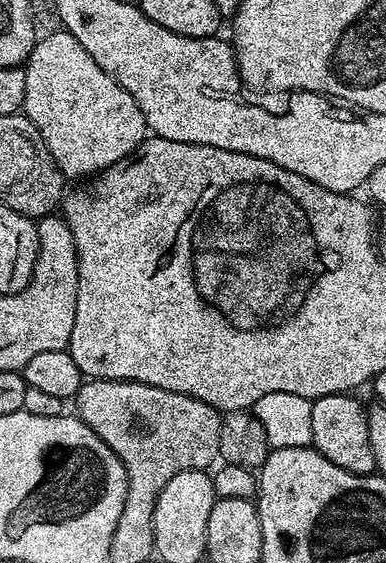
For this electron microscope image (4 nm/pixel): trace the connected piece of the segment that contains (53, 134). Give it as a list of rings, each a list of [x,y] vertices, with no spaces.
[[[55,28],[51,34],[46,34],[37,39],[32,48],[29,58],[24,63],[26,71],[26,79],[24,80],[24,111],[28,120],[39,129],[40,135],[44,138],[52,158],[55,160],[60,172],[67,179],[78,178],[74,180],[86,180],[91,176],[99,174],[101,170],[107,170],[112,164],[116,164],[121,158],[129,158],[137,151],[138,147],[146,141],[148,131],[146,129],[146,121],[144,120],[144,112],[140,112],[140,104],[136,104],[136,100],[132,100],[132,96],[128,96],[128,92],[124,92],[124,88],[120,88],[120,84],[116,84],[116,80],[112,80],[112,76],[108,76],[108,72],[104,72],[104,68],[100,68],[100,64],[96,64],[96,60],[92,60],[92,56],[88,56],[88,52],[84,52],[80,40],[76,40],[76,36],[72,36],[61,28]]]

